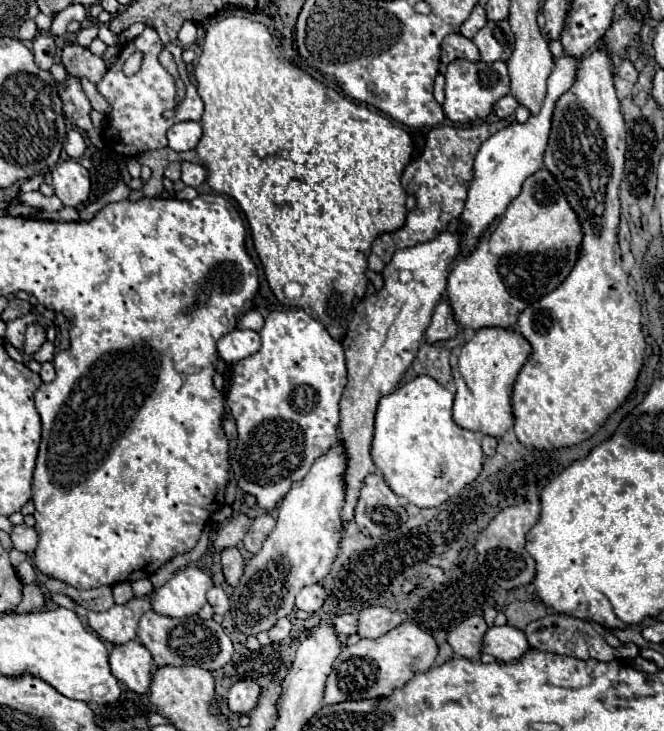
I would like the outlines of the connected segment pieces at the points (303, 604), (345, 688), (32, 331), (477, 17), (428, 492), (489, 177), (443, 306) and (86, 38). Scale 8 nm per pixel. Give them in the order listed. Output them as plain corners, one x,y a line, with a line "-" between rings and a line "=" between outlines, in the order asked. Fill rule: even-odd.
312,584
312,586
306,586
298,592
296,606
304,612
316,612
322,608
324,600
326,600
326,590
320,584
=
402,622
394,630
376,640
358,640
354,646
342,648
328,674
324,704
338,704
346,700
368,700
390,696
392,690
402,688
414,674
426,672
438,656
436,640
410,622
=
30,324
26,330
26,344
24,344
24,354
32,356
34,352
40,350
40,346
46,342
46,330
40,324
=
480,4
474,6
474,10
470,12
470,16
464,20
464,24
460,26
460,34
464,34
466,38
474,38
474,34
486,26
486,12
=
418,376
378,402
376,432
372,440
372,460
376,468
382,472
386,484
394,490
394,494
406,498
410,504
418,508
440,506
444,500
456,496
466,484
474,482
482,470
484,454
480,442
474,432
454,424
452,402
454,394
430,376
=
568,54
554,58
554,68
552,68
552,74
548,78
548,94
546,94
546,100
544,100
540,112
530,114
524,124
512,122
510,126
492,134
482,144
480,152
476,154
474,180
468,188
466,208
460,216
460,222
464,224
462,226
464,238
460,242
460,248
462,248
460,254
462,256
464,256
464,252
468,252
468,248
472,248
472,244
476,244
476,236
480,236
480,232
484,232
484,228
488,228
488,224
492,224
492,220
496,216
500,216
506,210
506,206
520,194
524,180
544,167
543,156
544,150
548,146
548,138
550,138
554,106
556,106
558,98
564,92
568,92
572,88
572,84
576,82
580,62
582,62
580,58
574,58
=
442,300
436,306
434,316
432,316
432,324
426,330
426,342
436,344
440,340
450,340
450,338
456,336
456,330
458,330
458,324
454,320
452,308
450,308
450,304
446,300
=
88,24
88,26
82,26
78,30
78,36
76,36
76,42
80,46
90,46
90,42
98,36
98,26
96,24

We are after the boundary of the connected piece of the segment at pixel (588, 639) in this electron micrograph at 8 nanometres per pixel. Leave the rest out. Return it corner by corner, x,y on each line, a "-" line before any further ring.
546,614
540,620
534,620
526,626
524,630
526,640
530,644
530,650
542,650
542,652
552,652
552,654
564,654
564,656
572,656
578,660
634,660
640,654
640,646
636,644
622,644
620,648
612,648
610,644
606,644
606,640
602,636
598,636
596,628
590,622
578,620
578,618
570,618
564,614

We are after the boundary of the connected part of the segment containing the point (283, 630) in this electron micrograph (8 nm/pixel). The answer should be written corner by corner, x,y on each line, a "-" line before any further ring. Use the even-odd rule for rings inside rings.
280,618
270,630
268,630
268,636
270,636
270,640
272,642
276,642
276,640
282,640
282,638
286,638
288,636
288,632
290,632
290,620
288,618

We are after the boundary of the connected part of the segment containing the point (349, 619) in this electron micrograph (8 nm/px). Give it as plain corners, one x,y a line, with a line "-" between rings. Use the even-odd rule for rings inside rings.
342,614
334,620
334,630
336,634
340,636
350,636
350,634
356,634
356,616
354,614

